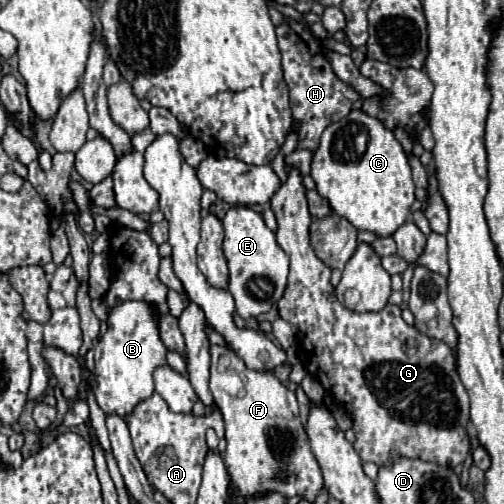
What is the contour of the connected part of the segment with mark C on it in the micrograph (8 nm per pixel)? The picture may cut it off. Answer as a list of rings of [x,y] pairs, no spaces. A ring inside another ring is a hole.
[[[352,109],[346,117],[336,123],[330,123],[324,129],[320,145],[314,151],[312,159],[312,179],[316,183],[316,191],[324,199],[328,199],[330,207],[340,217],[346,217],[356,229],[372,231],[378,237],[390,237],[408,219],[410,205],[416,199],[408,157],[402,145],[396,141],[394,133],[384,125],[384,121],[366,115],[362,109]]]

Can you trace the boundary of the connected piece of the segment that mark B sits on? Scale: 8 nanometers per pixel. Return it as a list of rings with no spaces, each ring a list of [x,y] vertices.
[[[126,301],[110,309],[108,331],[96,345],[96,381],[94,395],[100,409],[106,415],[126,417],[134,411],[138,403],[154,393],[152,373],[154,369],[166,365],[168,349],[160,341],[158,321],[150,303]]]

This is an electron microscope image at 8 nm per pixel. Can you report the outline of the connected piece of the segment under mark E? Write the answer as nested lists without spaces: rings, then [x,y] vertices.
[[[232,207],[222,219],[224,225],[224,255],[230,267],[228,291],[236,301],[236,313],[242,319],[260,317],[268,313],[286,289],[288,279],[288,255],[276,241],[274,231],[270,231],[260,213],[248,207]]]

